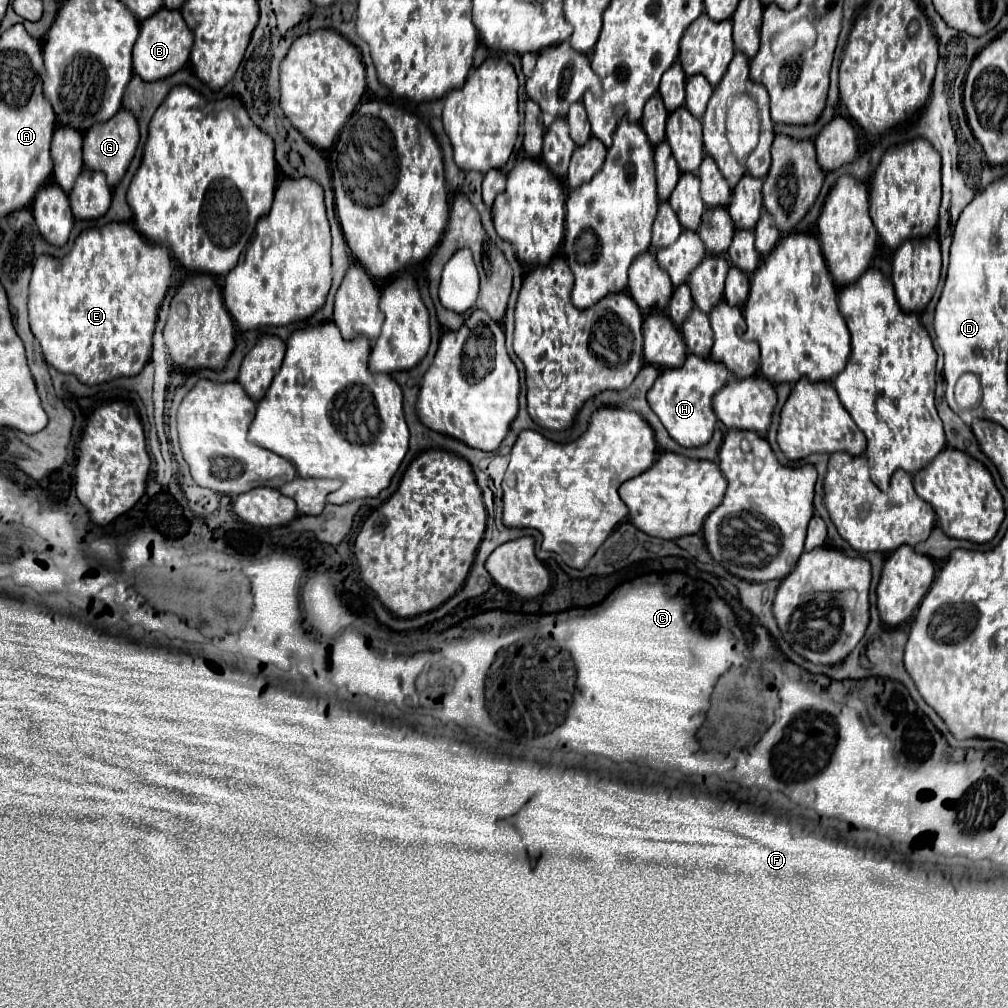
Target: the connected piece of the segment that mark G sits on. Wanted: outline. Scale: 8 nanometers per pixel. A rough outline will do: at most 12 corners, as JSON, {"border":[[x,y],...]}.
{"border":[[131,111],[95,123],[83,137],[83,161],[109,187],[125,175],[139,145]]}

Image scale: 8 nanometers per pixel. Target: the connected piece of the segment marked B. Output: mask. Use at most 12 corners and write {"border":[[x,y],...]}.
{"border":[[179,11],[145,19],[133,47],[143,81],[189,61],[193,35]]}

